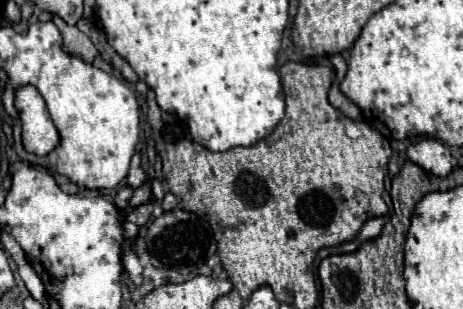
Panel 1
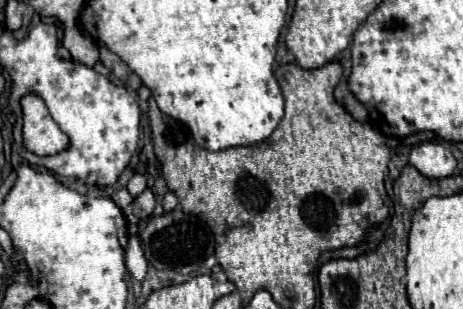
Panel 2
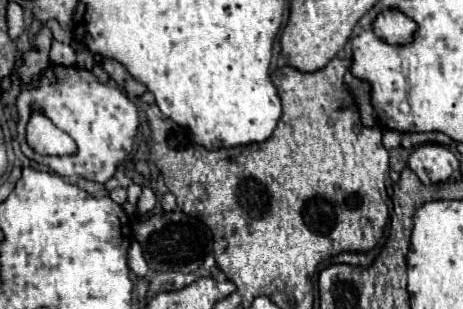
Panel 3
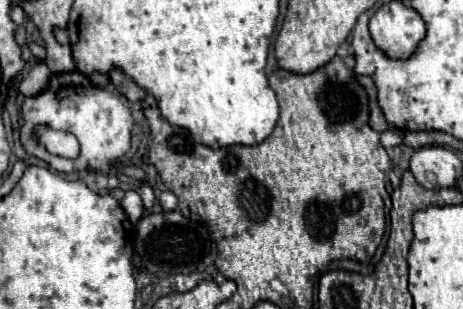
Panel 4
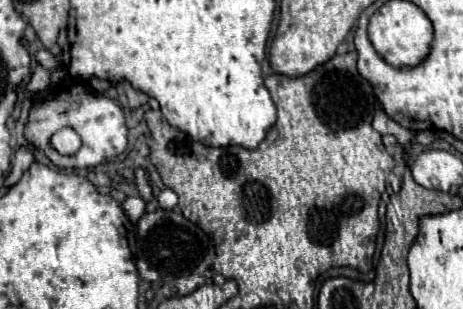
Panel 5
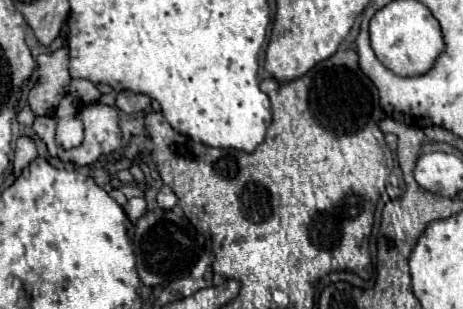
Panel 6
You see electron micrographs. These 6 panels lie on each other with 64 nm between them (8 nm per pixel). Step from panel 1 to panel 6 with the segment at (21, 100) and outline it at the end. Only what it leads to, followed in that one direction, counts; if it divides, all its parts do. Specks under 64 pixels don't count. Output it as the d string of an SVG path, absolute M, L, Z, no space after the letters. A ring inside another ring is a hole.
M66 94L56 108L56 140L64 148L74 148L82 144L84 138L84 124L80 120L80 102Z

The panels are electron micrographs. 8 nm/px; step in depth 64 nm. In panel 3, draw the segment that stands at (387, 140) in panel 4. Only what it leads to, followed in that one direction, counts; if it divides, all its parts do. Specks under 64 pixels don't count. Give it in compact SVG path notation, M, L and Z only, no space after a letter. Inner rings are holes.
M385 130L382 133L382 143L387 150L400 146L402 133L393 130Z

